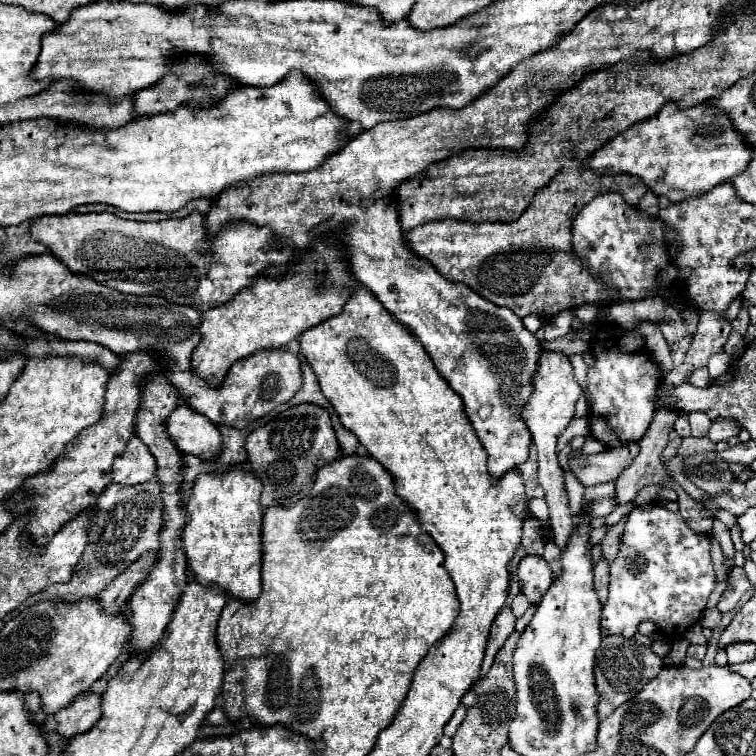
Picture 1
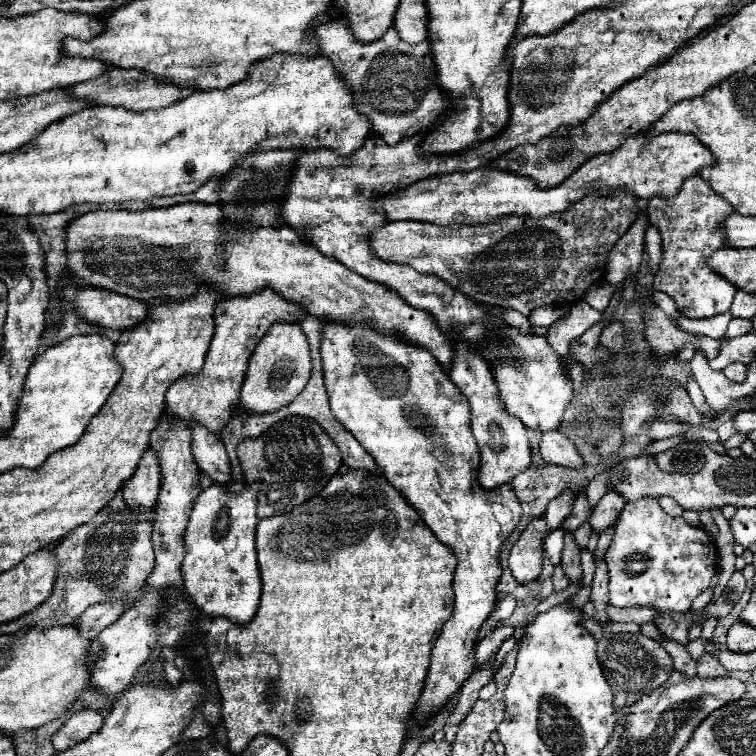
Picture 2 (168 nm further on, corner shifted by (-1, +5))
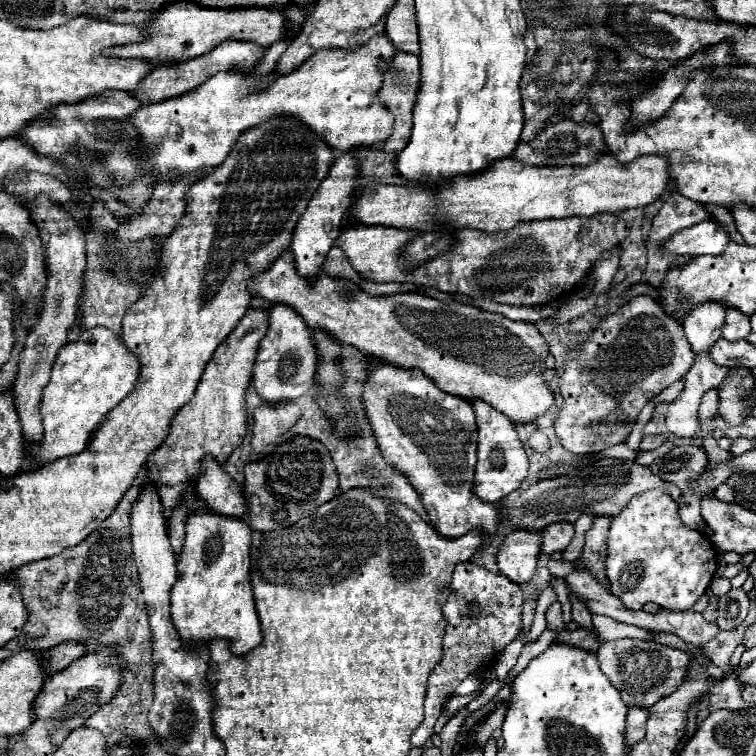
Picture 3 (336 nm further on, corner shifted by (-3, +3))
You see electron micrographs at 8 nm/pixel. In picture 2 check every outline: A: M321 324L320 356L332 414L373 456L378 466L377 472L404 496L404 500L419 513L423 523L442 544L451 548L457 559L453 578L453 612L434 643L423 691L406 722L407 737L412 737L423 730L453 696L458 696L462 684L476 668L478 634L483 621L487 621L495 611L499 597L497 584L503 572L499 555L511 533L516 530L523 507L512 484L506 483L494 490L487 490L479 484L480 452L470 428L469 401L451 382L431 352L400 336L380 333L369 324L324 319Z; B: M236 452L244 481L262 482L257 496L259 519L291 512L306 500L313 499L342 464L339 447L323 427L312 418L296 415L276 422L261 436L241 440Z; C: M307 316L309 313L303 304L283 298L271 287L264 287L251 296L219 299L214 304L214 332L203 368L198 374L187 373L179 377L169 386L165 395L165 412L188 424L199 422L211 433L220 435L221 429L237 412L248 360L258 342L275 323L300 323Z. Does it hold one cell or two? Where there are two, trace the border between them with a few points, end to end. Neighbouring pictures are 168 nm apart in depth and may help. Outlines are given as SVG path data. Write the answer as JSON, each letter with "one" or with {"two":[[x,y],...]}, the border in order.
{"A":"one","B":"one","C":"one"}

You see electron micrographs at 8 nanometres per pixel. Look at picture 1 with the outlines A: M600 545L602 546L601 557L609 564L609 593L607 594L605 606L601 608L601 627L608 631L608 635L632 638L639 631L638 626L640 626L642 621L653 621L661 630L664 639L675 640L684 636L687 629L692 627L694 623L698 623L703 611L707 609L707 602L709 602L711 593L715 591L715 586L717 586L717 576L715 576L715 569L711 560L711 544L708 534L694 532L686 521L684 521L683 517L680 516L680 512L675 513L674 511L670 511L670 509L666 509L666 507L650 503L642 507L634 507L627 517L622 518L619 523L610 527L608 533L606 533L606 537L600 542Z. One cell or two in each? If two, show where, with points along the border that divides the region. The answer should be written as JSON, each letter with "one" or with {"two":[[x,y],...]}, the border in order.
{"A":{"two":[[627,517],[621,532],[618,552],[611,561],[611,564]]}}

